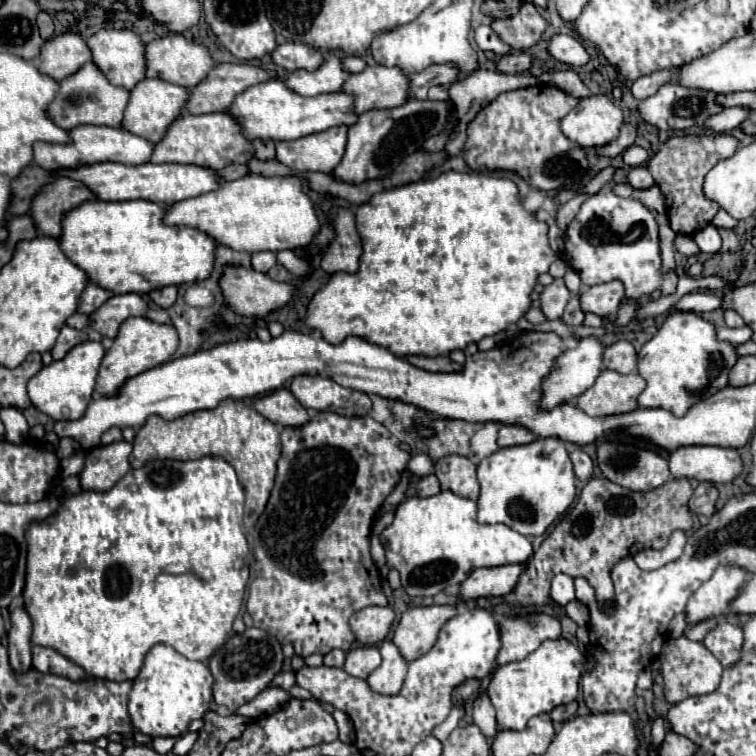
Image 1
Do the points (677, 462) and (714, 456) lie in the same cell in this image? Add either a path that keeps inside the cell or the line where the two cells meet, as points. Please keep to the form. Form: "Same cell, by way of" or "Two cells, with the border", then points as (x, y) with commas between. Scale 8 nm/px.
Same cell, by way of (684, 469)

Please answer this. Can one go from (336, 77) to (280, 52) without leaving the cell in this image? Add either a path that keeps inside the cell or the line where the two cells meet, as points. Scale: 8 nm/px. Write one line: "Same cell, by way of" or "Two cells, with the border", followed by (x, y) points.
Two cells, with the border (287, 73), (301, 69), (314, 71), (323, 63), (325, 55)

